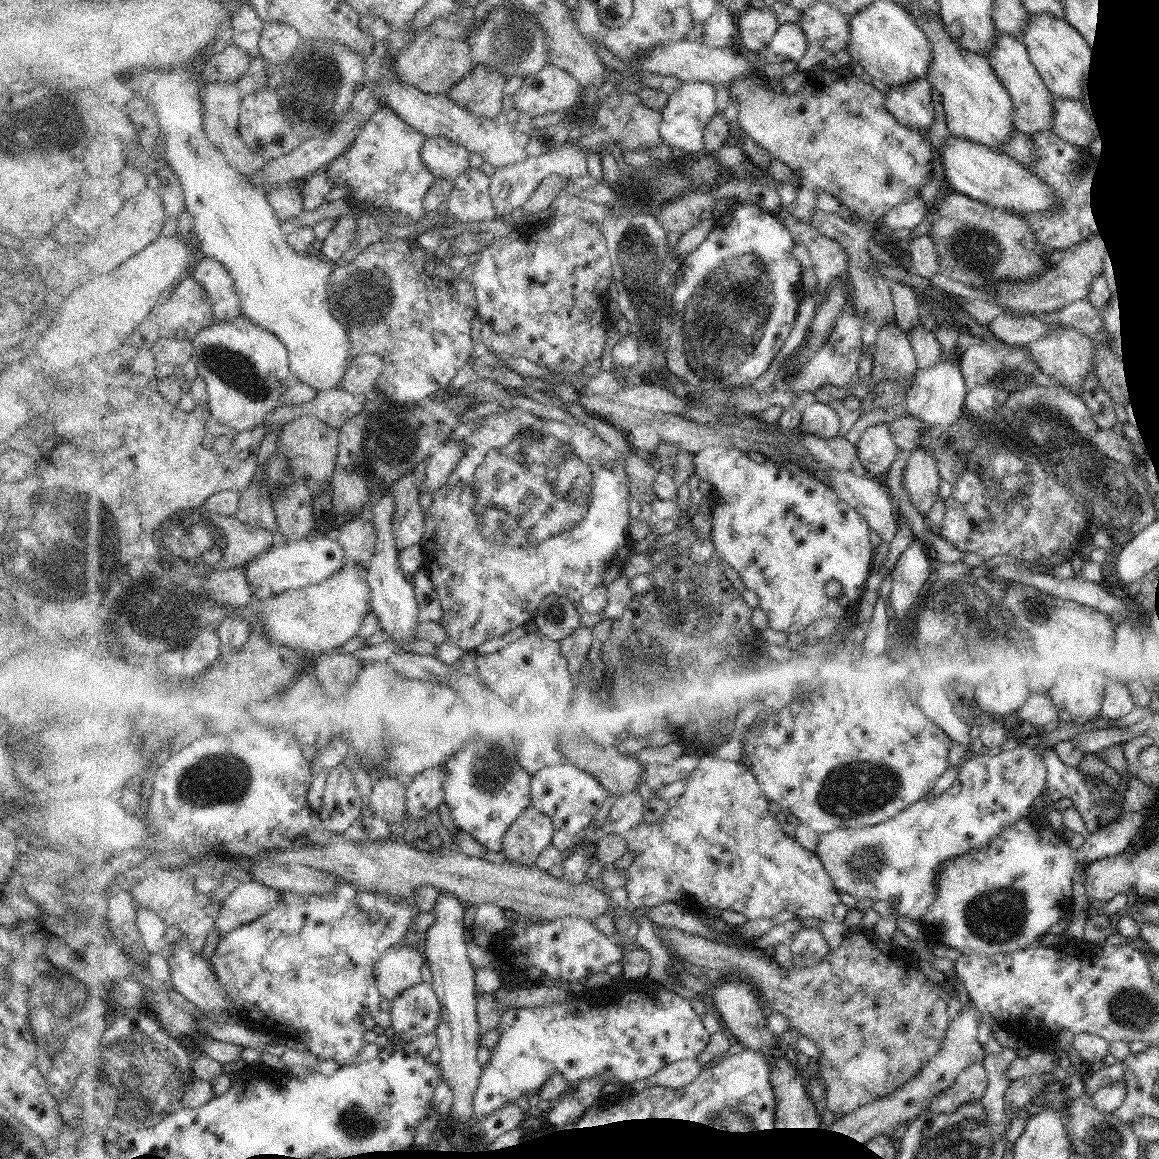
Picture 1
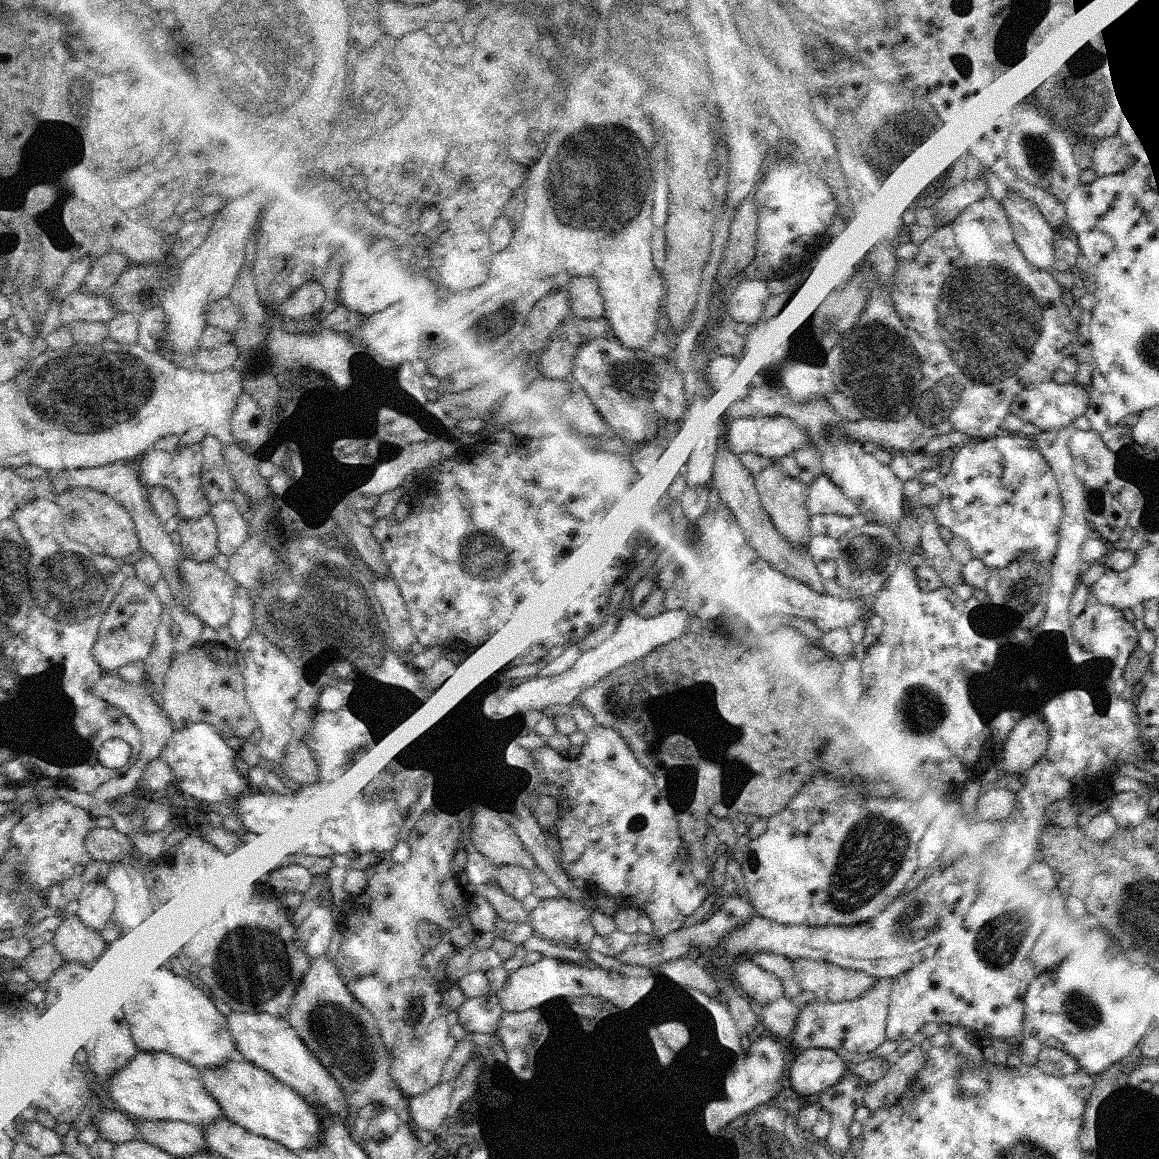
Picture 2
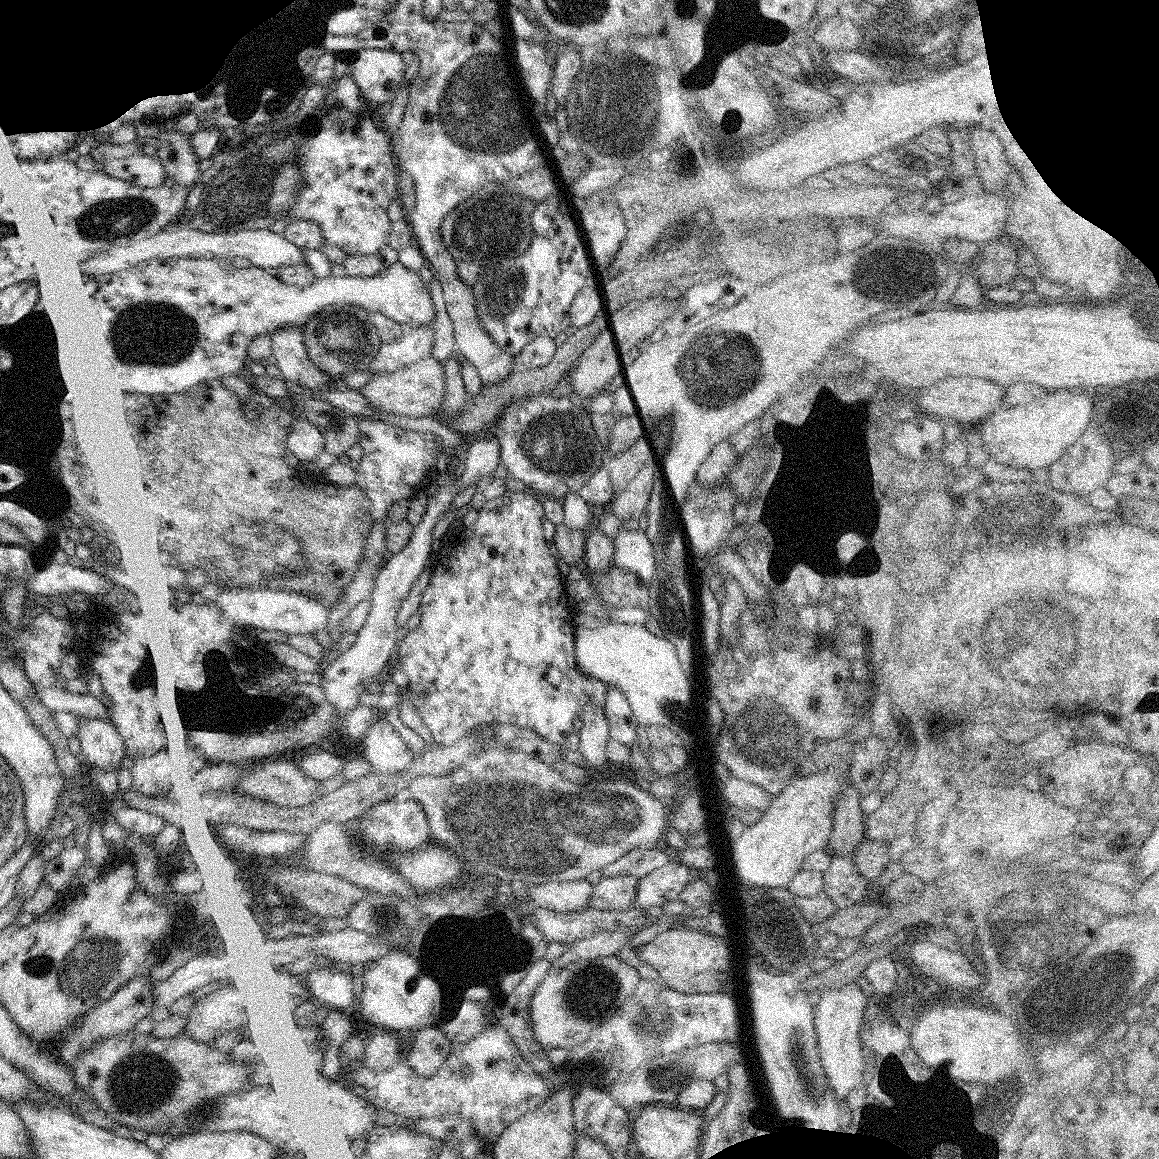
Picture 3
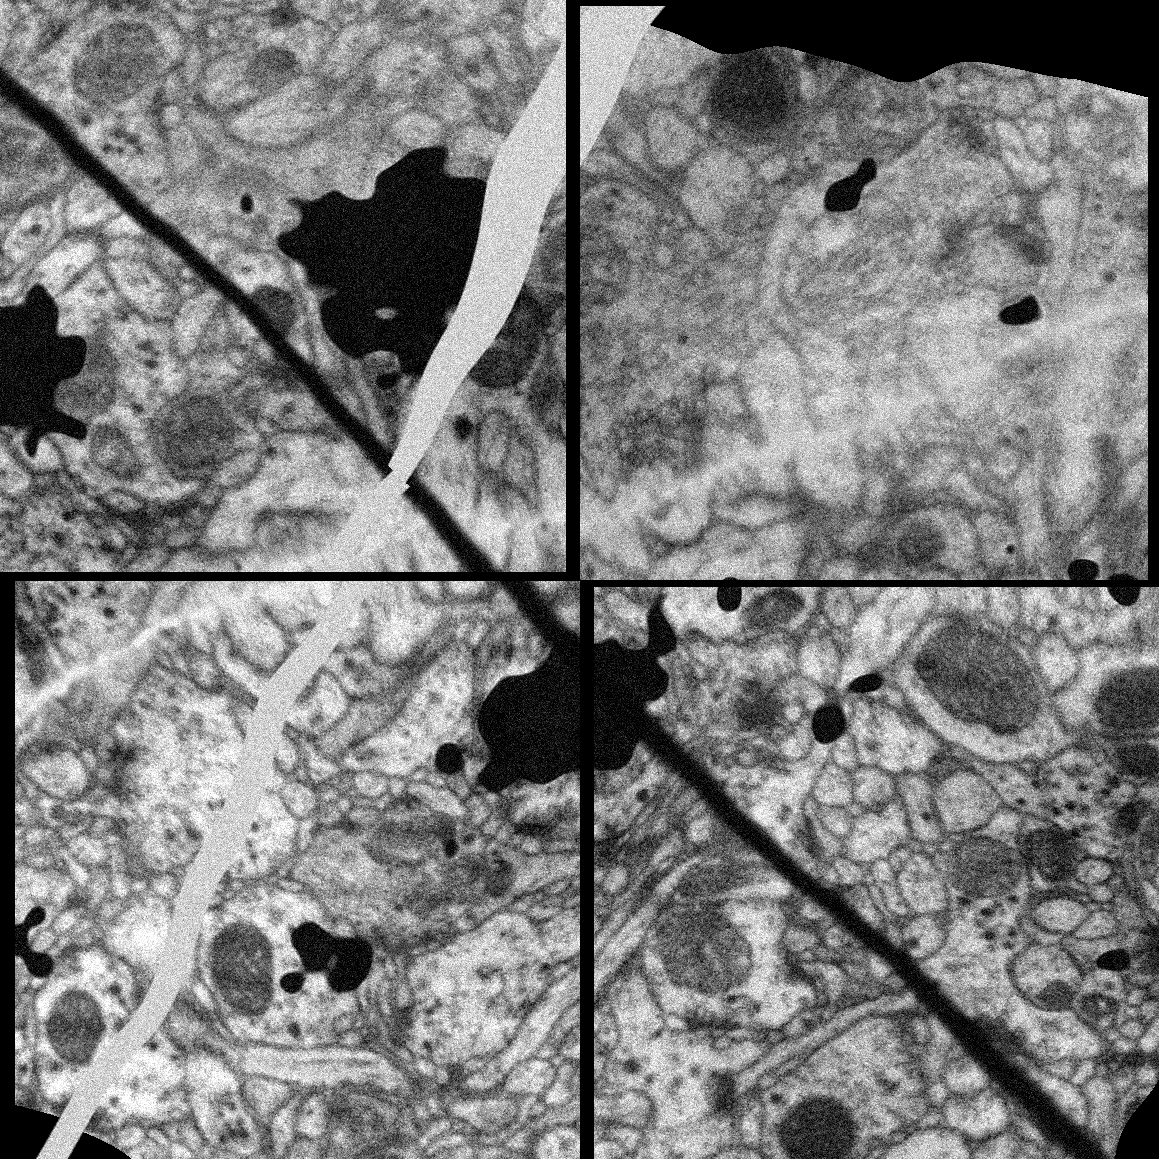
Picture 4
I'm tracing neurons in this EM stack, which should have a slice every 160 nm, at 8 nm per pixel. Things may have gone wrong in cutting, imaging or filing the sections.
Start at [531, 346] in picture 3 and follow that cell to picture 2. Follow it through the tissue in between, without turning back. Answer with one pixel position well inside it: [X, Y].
[723, 376]

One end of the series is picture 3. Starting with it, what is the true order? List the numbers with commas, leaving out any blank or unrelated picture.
3, 2, 4, 1

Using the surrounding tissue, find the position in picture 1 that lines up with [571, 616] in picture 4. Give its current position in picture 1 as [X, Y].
[373, 510]

